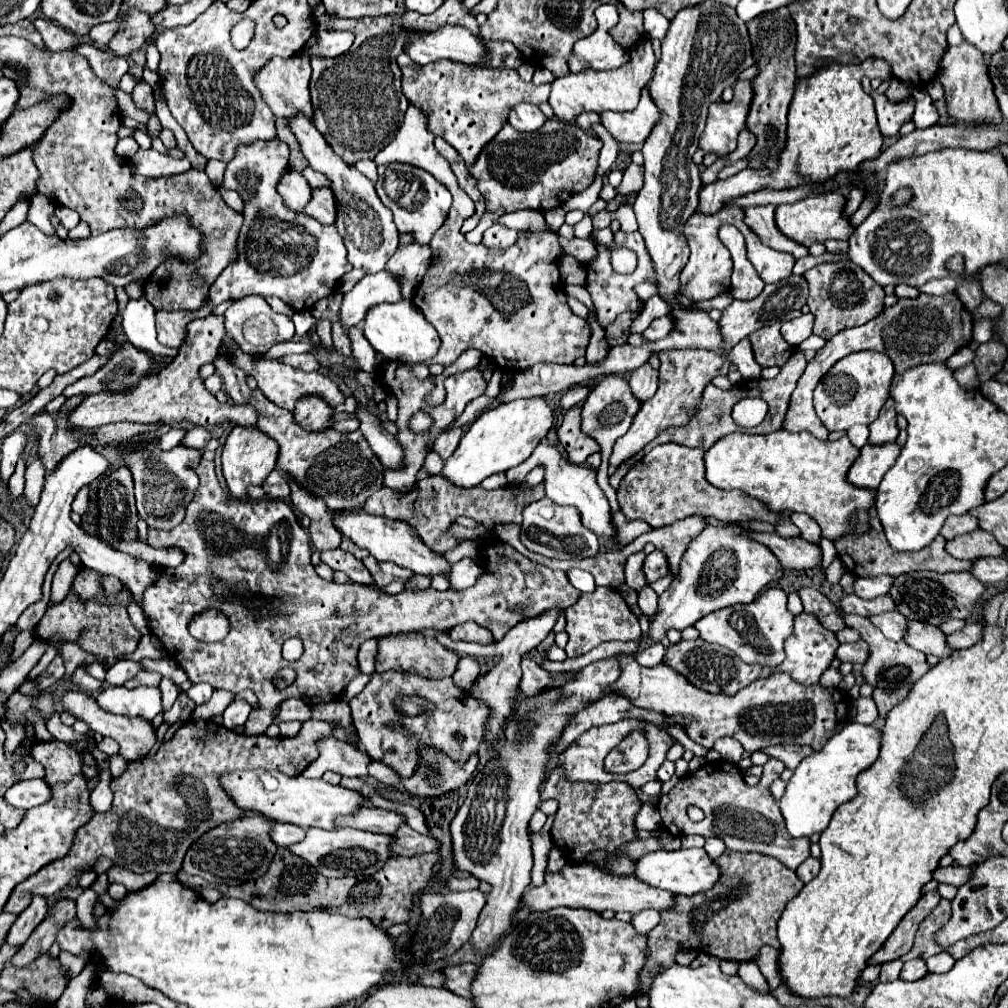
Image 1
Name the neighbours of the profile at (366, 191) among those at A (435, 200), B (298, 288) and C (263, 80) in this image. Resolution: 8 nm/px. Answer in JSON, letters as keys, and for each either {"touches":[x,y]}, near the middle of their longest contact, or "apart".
{"A":{"touches":[387,207]},"B":{"touches":[344,244]},"C":{"touches":[300,112]}}

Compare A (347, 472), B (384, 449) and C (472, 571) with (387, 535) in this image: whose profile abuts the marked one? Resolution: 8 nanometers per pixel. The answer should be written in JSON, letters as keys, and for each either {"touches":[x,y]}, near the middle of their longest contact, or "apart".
{"A":{"touches":[344,509]},"B":"apart","C":{"touches":[450,573]}}

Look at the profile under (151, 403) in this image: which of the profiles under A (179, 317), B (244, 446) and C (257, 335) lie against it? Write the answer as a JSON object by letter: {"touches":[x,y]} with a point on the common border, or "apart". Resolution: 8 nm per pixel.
{"A":{"touches":[187,328]},"B":{"touches":[246,427]},"C":{"touches":[224,325]}}

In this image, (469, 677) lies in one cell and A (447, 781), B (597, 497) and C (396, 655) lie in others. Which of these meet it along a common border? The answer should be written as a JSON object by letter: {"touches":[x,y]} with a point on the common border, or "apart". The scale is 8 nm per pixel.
{"A":"apart","B":"apart","C":{"touches":[456,666]}}

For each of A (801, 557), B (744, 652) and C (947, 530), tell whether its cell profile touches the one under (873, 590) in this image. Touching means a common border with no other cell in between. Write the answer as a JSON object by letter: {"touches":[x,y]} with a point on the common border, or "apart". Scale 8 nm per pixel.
{"A":"apart","B":"apart","C":"apart"}

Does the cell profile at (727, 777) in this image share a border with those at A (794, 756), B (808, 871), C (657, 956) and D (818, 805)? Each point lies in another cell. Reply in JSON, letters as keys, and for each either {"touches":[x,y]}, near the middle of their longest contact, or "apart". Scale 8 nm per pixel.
{"A":{"touches":[779,759]},"B":{"touches":[802,861]},"C":{"touches":[764,854]},"D":{"touches":[786,827]}}

